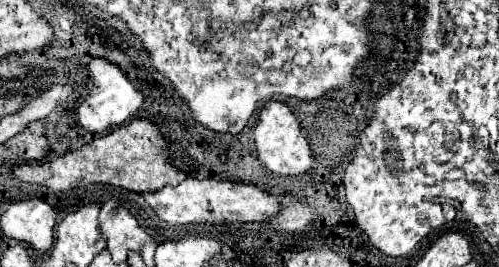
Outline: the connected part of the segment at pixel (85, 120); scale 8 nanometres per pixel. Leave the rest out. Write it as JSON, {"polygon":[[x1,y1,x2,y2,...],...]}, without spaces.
{"polygon":[[93,59,89,63,89,67,87,67,87,73,89,73,91,89,85,95,83,103,79,103,75,107,75,117,77,117,79,127,83,127,89,133,101,133,101,131,107,131,107,129,111,129,115,125,125,123,129,117,133,117,135,111,141,109,141,105,145,101,143,95,123,75,123,71,117,65,109,63,107,59]]}

